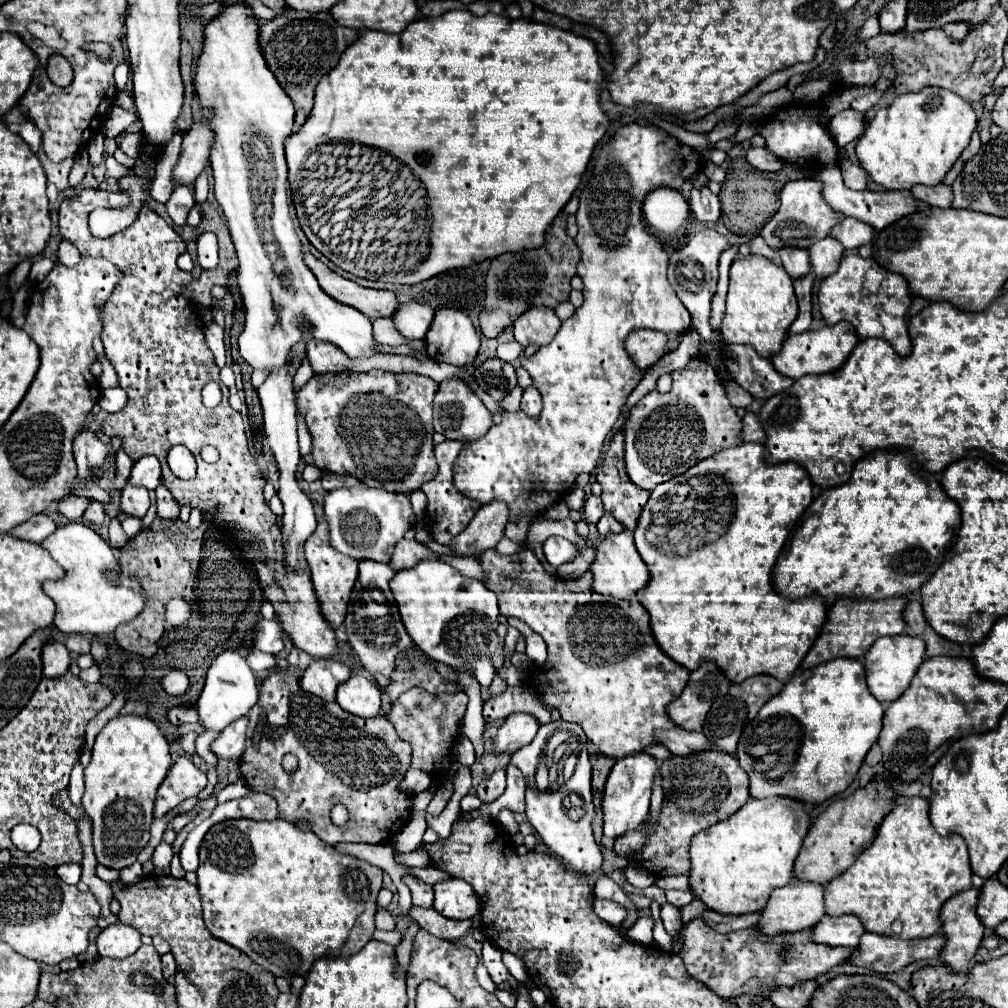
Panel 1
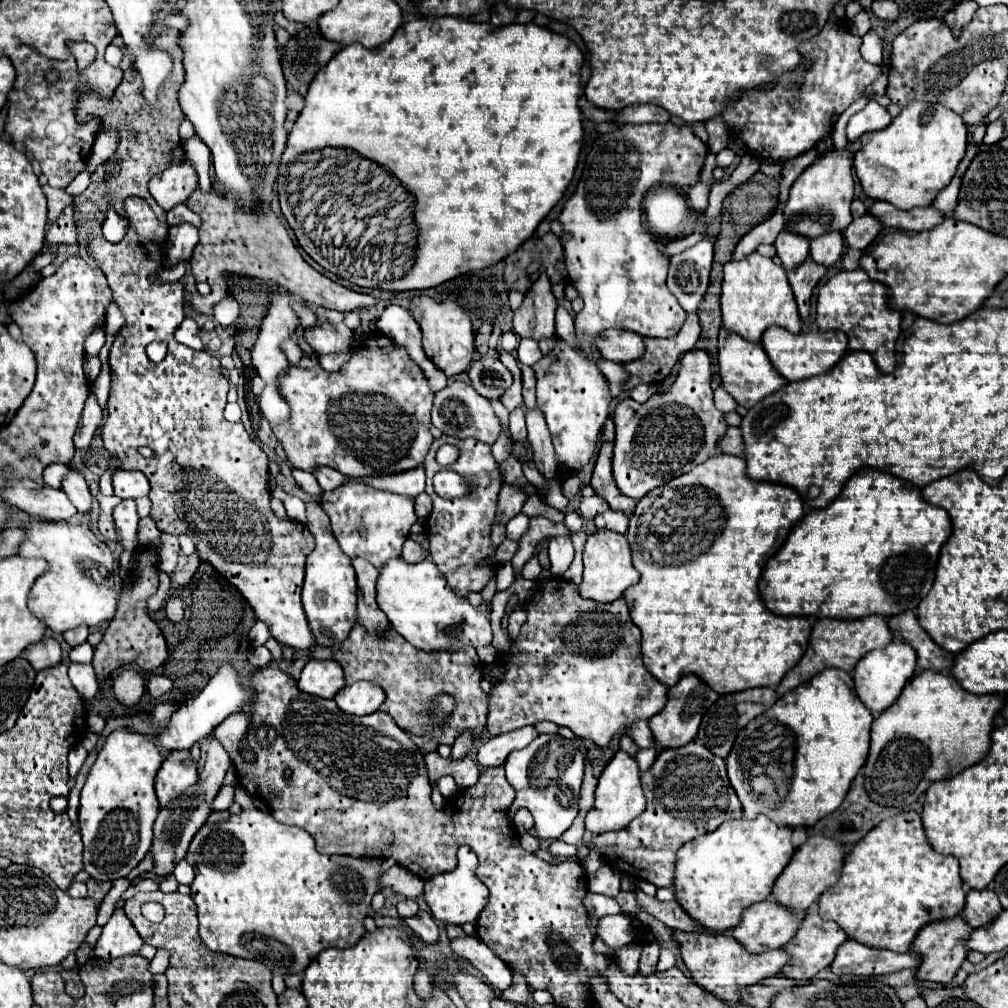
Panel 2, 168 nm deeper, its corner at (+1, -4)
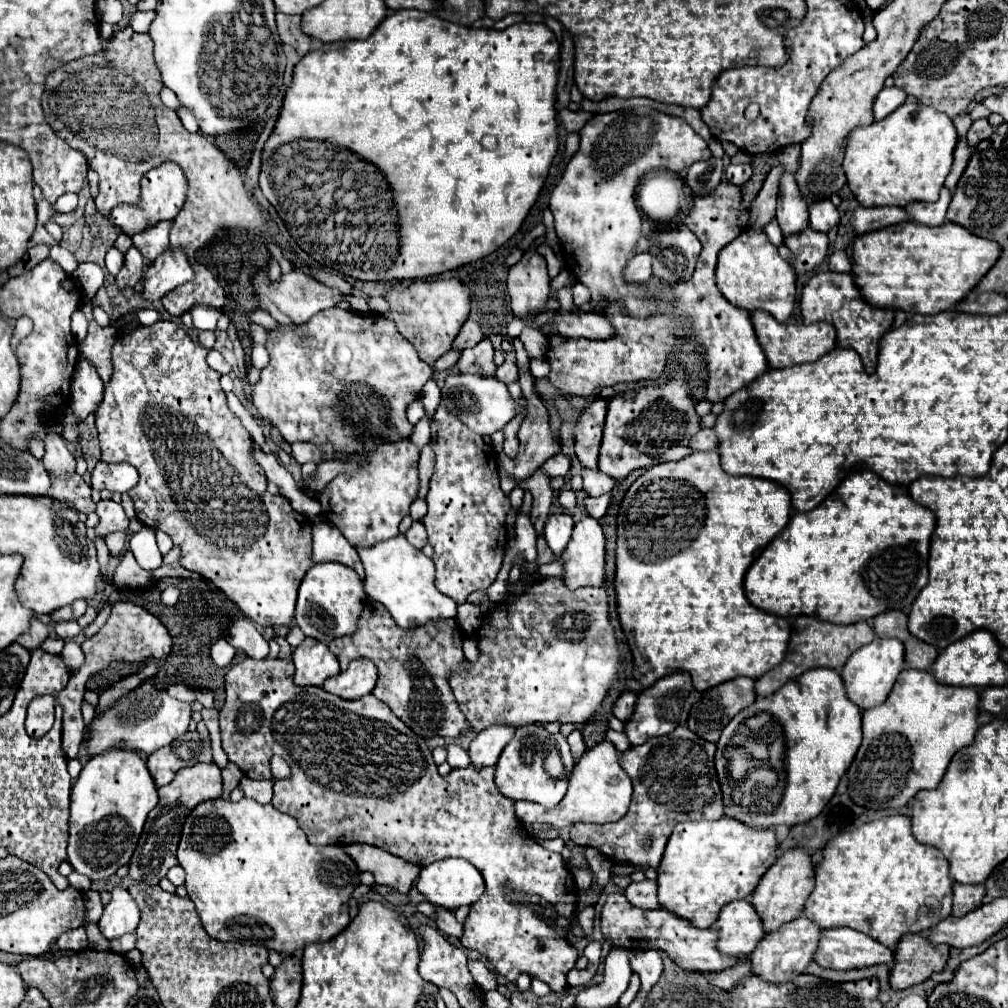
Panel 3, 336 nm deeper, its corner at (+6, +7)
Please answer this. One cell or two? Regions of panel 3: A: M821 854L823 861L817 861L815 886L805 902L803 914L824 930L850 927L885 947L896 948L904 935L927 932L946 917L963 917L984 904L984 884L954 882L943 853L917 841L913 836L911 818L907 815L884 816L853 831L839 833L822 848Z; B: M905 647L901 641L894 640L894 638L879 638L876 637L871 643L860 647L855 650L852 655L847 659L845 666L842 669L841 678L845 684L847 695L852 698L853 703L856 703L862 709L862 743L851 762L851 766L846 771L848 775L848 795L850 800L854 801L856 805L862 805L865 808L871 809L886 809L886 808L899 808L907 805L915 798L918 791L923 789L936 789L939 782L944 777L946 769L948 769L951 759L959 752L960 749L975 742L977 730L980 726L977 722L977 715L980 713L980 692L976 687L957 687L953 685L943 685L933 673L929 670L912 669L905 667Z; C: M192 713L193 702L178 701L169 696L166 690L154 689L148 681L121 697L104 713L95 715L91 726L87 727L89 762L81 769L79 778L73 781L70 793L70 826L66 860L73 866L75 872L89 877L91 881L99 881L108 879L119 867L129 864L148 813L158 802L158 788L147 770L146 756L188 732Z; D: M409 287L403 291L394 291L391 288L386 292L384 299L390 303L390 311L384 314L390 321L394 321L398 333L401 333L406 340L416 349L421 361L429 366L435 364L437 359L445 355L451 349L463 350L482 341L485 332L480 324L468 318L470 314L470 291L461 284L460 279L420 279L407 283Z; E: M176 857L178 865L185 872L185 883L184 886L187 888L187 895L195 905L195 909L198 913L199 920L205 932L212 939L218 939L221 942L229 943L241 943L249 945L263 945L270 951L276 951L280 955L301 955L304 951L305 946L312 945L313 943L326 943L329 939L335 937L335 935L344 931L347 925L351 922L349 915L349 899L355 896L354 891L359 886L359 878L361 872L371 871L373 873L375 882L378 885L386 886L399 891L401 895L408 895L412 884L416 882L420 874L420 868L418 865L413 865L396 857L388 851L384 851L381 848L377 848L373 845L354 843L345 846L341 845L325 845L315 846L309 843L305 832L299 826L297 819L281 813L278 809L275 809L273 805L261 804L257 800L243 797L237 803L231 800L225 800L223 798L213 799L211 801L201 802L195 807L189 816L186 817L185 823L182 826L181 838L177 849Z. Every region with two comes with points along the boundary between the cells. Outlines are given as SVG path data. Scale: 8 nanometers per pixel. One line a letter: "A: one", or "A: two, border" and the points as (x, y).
A: two, border (954, 882), (952, 884), (951, 900), (952, 915)
B: two, border (904, 666), (896, 676), (895, 682), (884, 699), (879, 704), (863, 711)
C: two, border (90, 756), (103, 752), (112, 745), (134, 748), (145, 756)
D: two, border (468, 319), (460, 326), (454, 337), (452, 348)
E: two, border (344, 846), (344, 850), (355, 861), (360, 872)

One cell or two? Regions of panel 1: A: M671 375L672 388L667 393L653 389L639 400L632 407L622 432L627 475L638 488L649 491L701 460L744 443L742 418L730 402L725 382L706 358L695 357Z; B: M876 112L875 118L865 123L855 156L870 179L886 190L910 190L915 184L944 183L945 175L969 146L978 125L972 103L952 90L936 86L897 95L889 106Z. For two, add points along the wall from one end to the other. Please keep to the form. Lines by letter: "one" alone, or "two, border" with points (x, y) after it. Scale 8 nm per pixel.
A: one
B: one

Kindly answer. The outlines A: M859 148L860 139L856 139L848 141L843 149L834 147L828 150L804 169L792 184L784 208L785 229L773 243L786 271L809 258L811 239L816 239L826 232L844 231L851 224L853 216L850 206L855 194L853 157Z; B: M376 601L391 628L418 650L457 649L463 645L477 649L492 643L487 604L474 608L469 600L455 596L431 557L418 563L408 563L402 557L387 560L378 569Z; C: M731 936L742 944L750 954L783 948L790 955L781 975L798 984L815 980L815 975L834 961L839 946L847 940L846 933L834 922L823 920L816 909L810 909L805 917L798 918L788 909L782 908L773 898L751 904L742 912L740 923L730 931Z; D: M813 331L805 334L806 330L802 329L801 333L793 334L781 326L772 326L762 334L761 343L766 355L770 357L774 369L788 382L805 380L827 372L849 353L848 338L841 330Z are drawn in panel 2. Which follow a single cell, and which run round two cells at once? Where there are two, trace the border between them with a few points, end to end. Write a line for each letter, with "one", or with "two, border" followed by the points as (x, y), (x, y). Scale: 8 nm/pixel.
A: two, border (785, 229), (797, 231), (810, 239)
B: one
C: two, border (803, 917), (797, 930), (783, 947)
D: one

